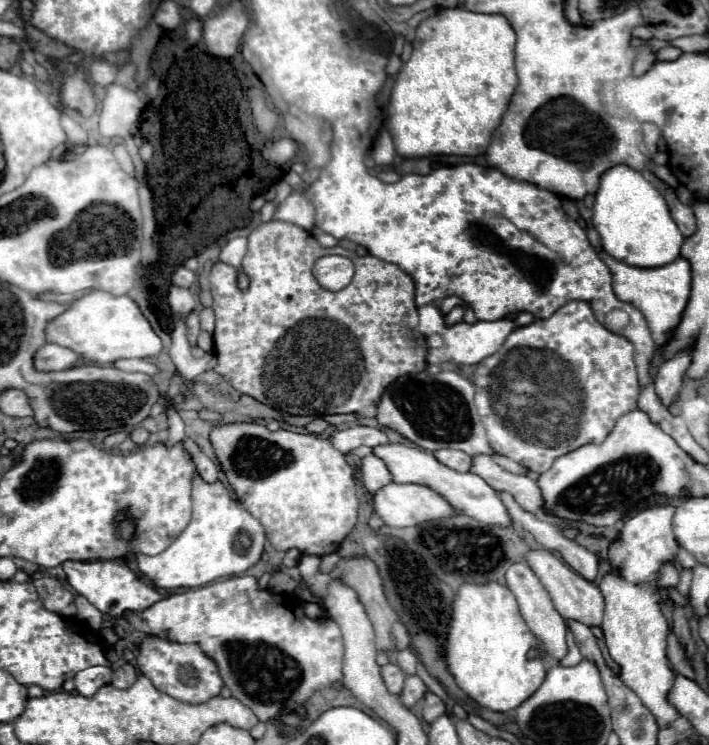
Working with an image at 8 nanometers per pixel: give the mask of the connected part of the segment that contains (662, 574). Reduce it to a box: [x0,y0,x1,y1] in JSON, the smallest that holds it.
[659,564,679,588]

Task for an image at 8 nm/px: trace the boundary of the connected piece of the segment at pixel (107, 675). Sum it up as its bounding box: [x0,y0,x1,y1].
[73,666,113,696]

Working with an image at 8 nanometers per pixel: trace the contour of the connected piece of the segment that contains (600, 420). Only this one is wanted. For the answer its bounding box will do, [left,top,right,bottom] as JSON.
[473,300,639,474]

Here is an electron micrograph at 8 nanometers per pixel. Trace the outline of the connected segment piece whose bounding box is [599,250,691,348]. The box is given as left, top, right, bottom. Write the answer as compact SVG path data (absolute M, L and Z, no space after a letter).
M603 250L599 252L599 258L603 258L603 262L609 266L611 274L613 274L613 290L615 290L617 298L639 308L643 312L643 316L647 318L655 346L657 348L665 346L669 340L669 334L679 324L681 314L685 310L685 304L687 304L687 298L689 298L691 266L687 266L687 260L677 258L675 262L661 266L661 268L635 268L635 266L627 266L625 262L611 258Z

